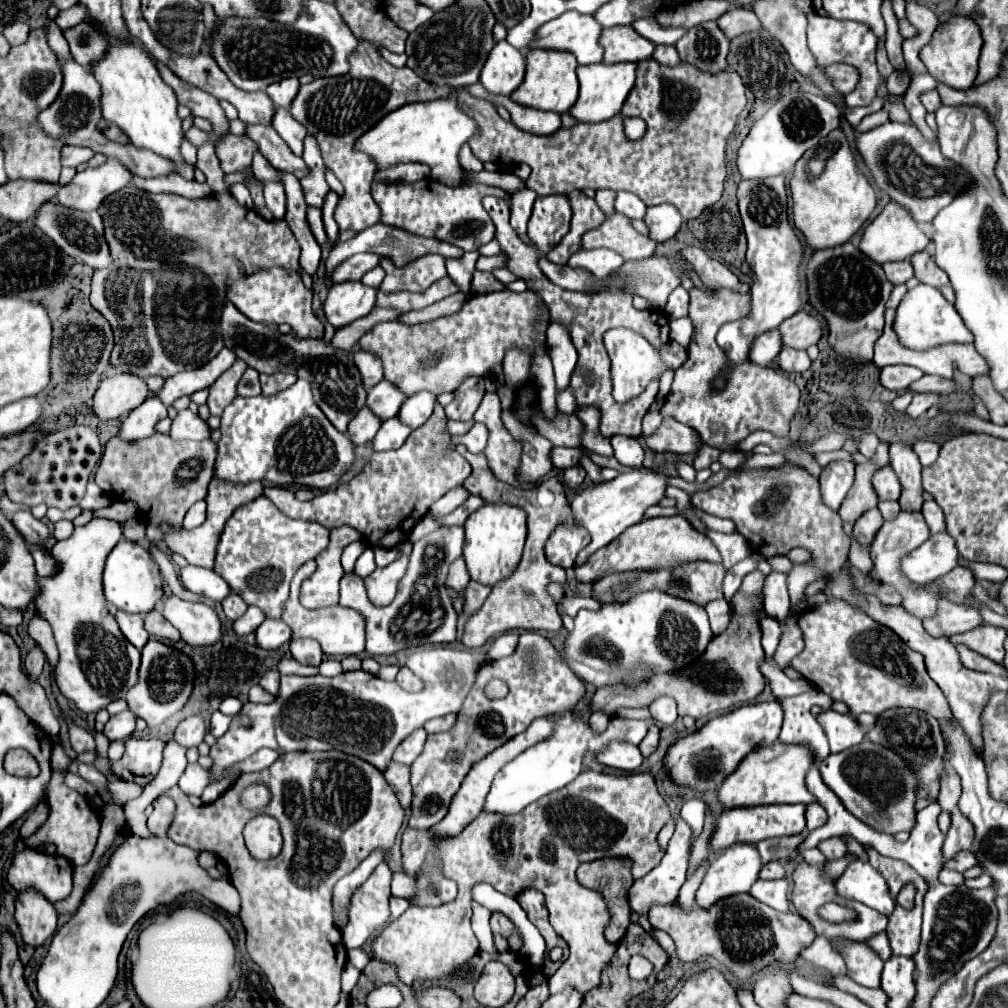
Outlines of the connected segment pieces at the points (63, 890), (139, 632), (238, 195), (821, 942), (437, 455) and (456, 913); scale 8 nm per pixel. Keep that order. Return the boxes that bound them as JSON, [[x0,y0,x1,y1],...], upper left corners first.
[[6,847,72,903],[116,611,148,651],[230,185,254,209],[800,937,846,977],[264,403,470,549],[372,895,479,985]]

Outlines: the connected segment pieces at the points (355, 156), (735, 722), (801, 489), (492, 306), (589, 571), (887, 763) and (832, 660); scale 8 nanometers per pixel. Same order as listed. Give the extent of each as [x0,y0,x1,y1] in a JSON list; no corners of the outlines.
[[290,39,452,233],[662,701,784,793],[692,463,850,581],[358,291,550,397],[576,517,722,583],[820,739,916,835],[790,599,952,719]]

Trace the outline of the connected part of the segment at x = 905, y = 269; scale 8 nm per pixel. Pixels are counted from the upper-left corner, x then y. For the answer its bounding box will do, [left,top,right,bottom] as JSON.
[882,261,914,285]

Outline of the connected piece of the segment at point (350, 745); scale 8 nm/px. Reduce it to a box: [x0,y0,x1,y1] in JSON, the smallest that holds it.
[210,645,488,779]

